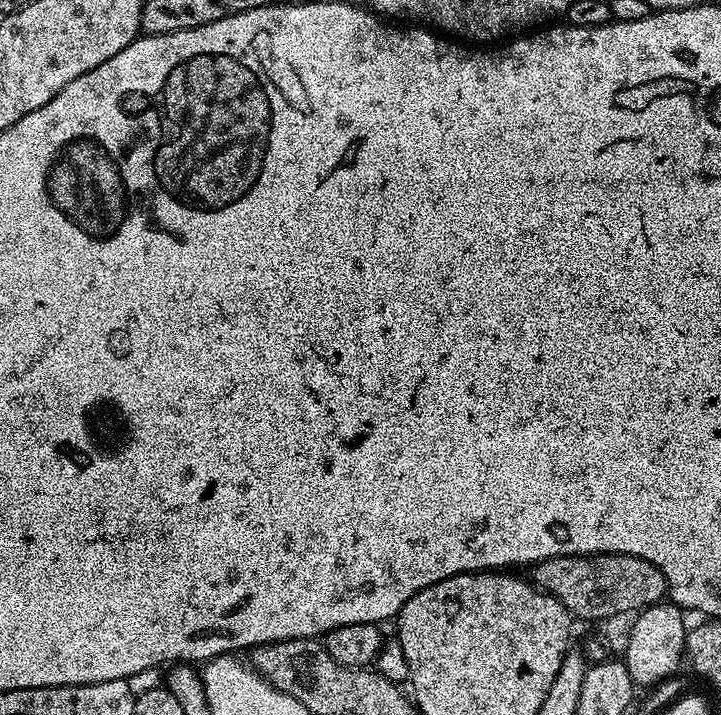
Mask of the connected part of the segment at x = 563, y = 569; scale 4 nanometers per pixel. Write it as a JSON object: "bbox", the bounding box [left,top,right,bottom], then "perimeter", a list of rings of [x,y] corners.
{"bbox":[530,552,668,620],"perimeter":[[[602,552],[594,556],[546,558],[531,565],[530,572],[532,572],[531,583],[535,584],[540,591],[549,592],[567,612],[580,620],[608,620],[611,616],[624,616],[627,612],[639,613],[650,604],[661,603],[668,590],[666,578],[662,570],[658,570],[658,566],[646,562],[646,558],[613,552]]]}

